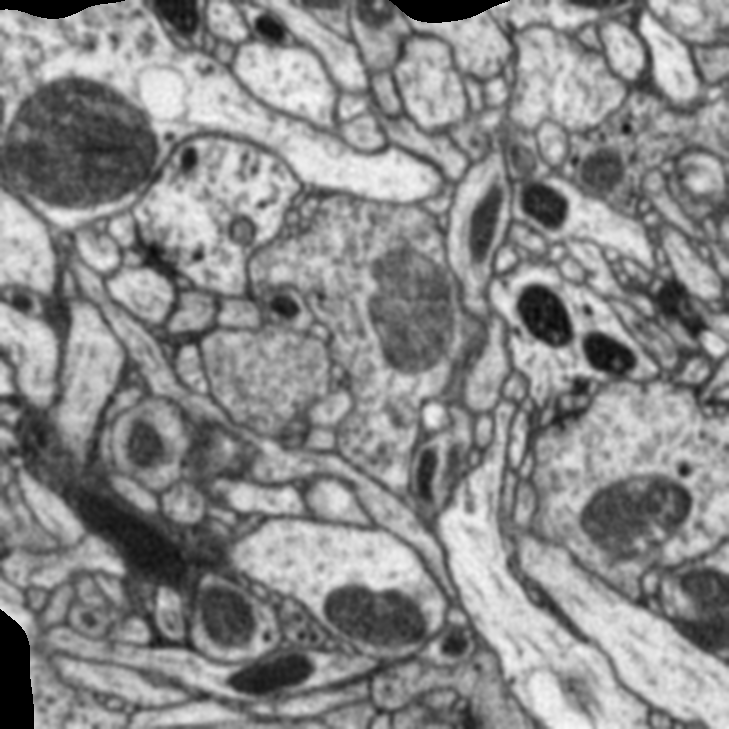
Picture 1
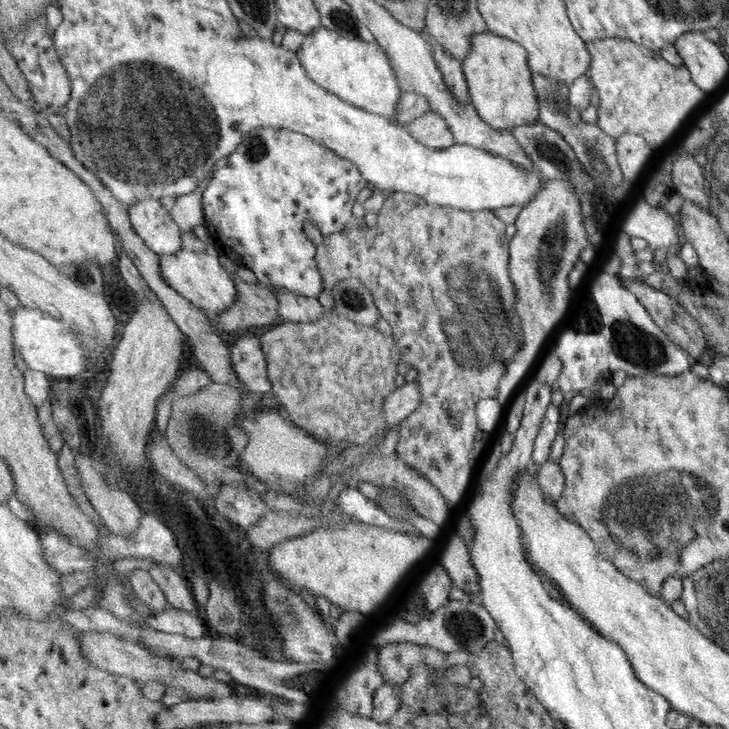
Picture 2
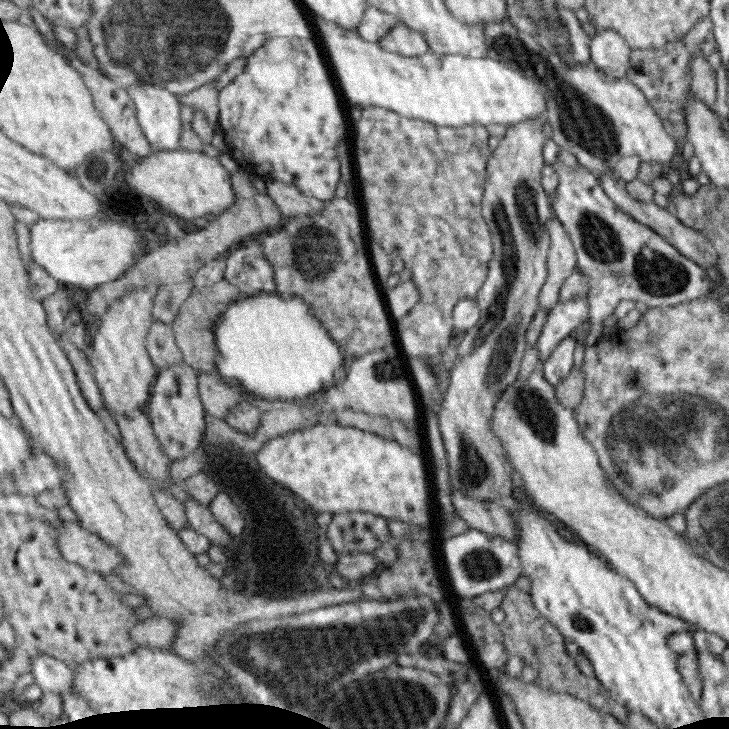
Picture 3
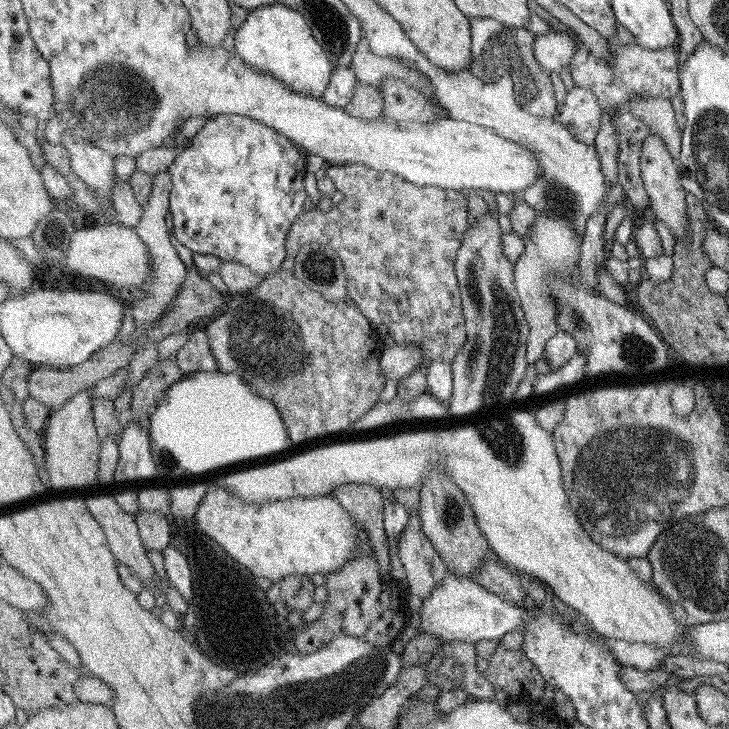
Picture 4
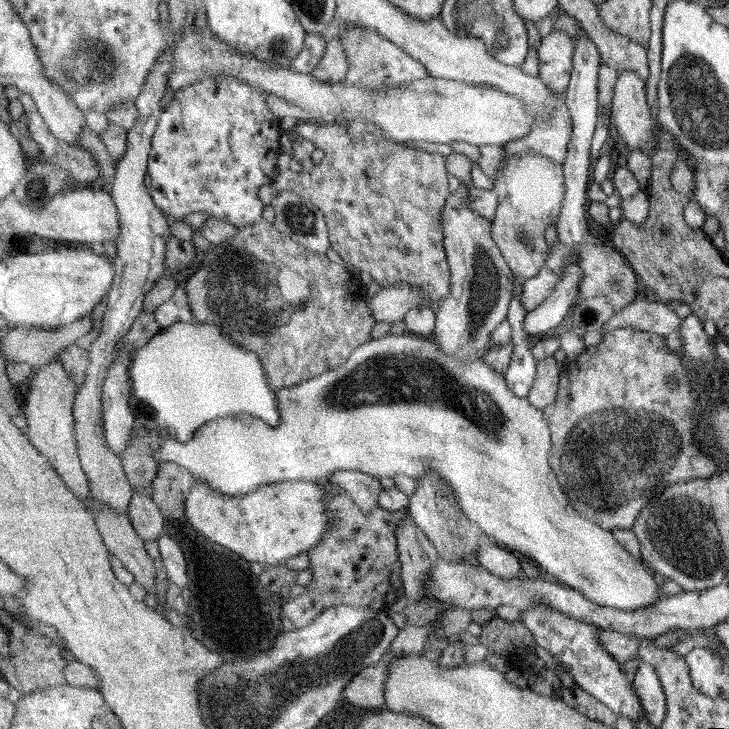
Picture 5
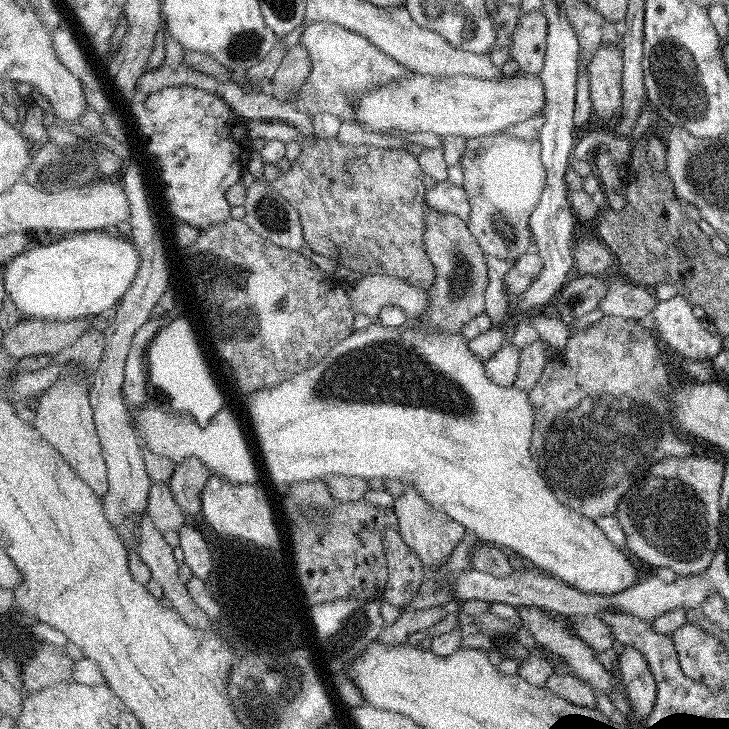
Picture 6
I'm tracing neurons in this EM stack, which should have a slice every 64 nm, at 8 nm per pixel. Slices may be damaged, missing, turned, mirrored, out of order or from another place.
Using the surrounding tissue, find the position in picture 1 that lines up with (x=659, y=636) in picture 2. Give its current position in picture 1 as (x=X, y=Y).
(x=639, y=638)

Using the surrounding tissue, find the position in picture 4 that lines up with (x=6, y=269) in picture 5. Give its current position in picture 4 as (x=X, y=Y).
(x=27, y=305)

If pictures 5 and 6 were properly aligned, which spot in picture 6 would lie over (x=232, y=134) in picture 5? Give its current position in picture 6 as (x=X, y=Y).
(x=198, y=137)

